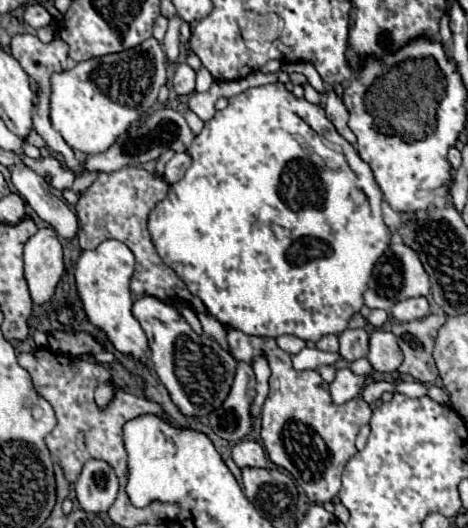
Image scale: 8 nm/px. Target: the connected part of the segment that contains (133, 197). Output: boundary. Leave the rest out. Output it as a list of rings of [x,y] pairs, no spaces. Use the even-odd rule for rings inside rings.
[[[124,167],[114,173],[100,173],[96,181],[82,193],[78,195],[76,203],[76,215],[80,223],[78,231],[78,241],[82,249],[96,249],[106,239],[118,239],[128,245],[128,249],[136,257],[136,271],[132,275],[132,293],[136,297],[156,297],[156,299],[182,299],[186,301],[196,313],[208,313],[204,303],[194,297],[182,279],[168,267],[164,261],[158,257],[150,233],[148,233],[148,209],[152,211],[158,201],[162,201],[168,195],[170,185],[164,179],[154,177],[142,167]]]

